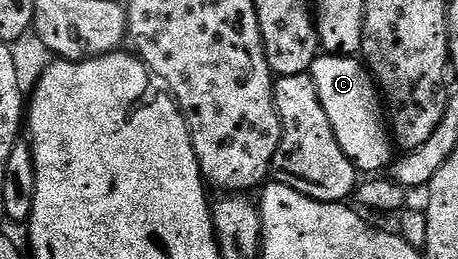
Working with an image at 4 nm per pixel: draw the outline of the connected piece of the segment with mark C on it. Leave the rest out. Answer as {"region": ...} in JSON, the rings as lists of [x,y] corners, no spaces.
{"region":[[[321,54],[312,64],[309,75],[319,90],[320,101],[335,130],[339,146],[358,171],[377,174],[384,167],[386,169],[394,159],[395,146],[387,129],[383,98],[368,67],[358,57]]]}

